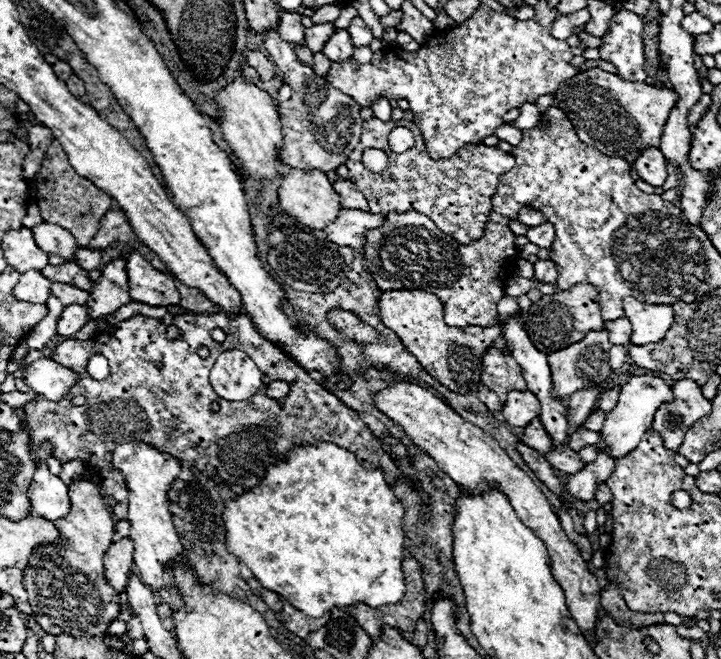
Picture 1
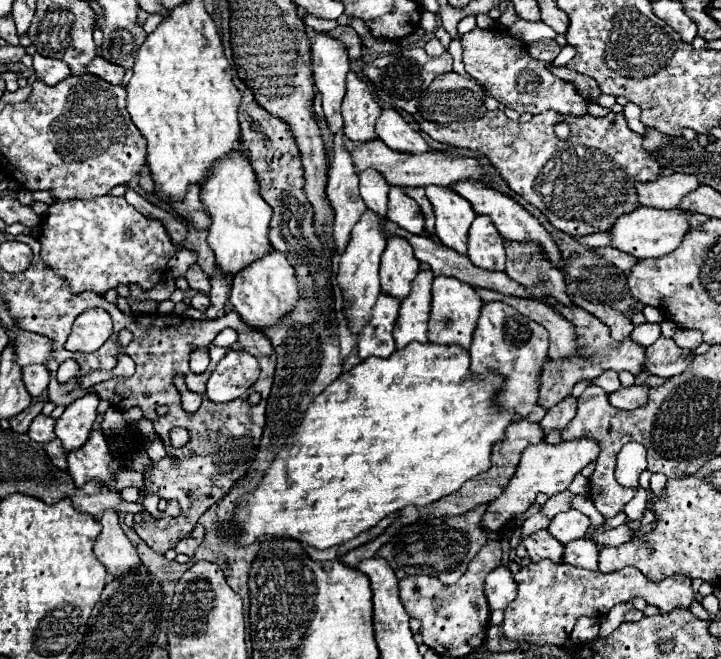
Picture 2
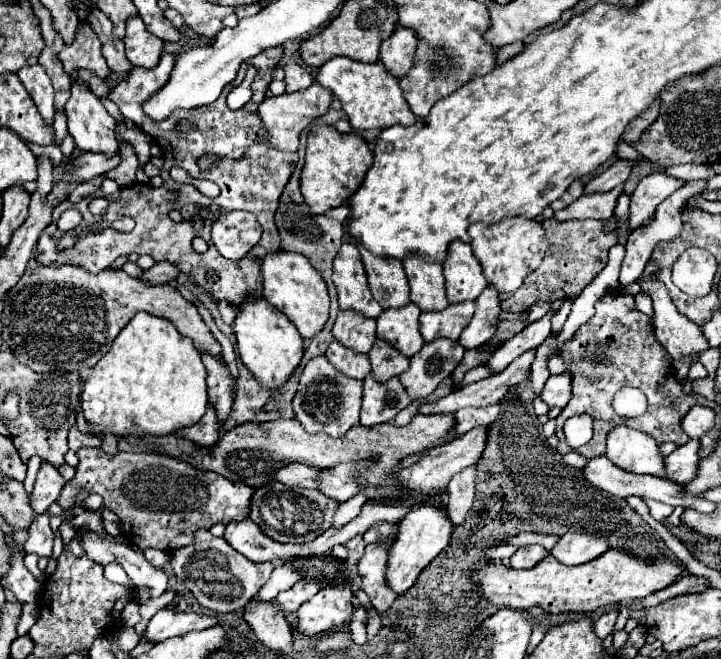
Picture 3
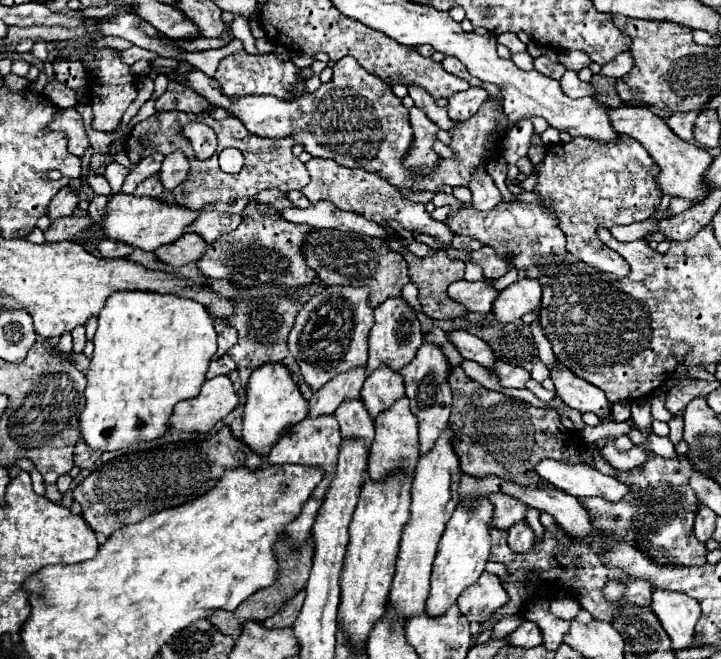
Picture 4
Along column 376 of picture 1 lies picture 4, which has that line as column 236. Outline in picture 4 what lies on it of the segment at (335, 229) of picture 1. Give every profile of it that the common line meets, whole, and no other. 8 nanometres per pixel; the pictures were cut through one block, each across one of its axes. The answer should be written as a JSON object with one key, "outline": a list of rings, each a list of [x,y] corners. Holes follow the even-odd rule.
{"outline":[[[200,212],[200,216],[186,228],[186,232],[200,234],[208,244],[218,236],[236,230],[242,222],[242,216],[228,212]]]}

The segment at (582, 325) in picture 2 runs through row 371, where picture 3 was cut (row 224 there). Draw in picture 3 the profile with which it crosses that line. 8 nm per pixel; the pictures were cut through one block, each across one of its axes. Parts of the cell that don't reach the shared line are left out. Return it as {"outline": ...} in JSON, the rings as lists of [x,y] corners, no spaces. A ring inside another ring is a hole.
{"outline":[[[656,172],[652,176],[642,178],[632,194],[632,206],[630,206],[630,216],[628,216],[630,232],[646,224],[648,220],[652,220],[656,206],[664,202],[680,186],[684,186],[682,180],[676,180],[664,172]],[[618,216],[610,218],[616,228],[606,232],[602,220],[566,220],[556,222],[548,218],[542,222],[548,236],[548,252],[542,264],[524,280],[524,284],[502,302],[502,310],[506,312],[524,312],[534,302],[558,302],[558,300],[576,300],[580,292],[594,280],[598,272],[604,270],[608,262],[608,250],[618,244],[620,220]]]}

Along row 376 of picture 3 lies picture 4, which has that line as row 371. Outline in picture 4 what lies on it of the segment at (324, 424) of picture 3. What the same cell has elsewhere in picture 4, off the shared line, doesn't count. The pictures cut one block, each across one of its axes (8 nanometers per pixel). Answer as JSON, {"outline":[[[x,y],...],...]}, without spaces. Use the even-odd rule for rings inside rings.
{"outline":[[[332,288],[316,294],[304,304],[288,334],[288,350],[296,358],[300,372],[312,392],[342,372],[360,368],[368,360],[368,328],[372,328],[374,310],[368,306],[368,288]]]}

